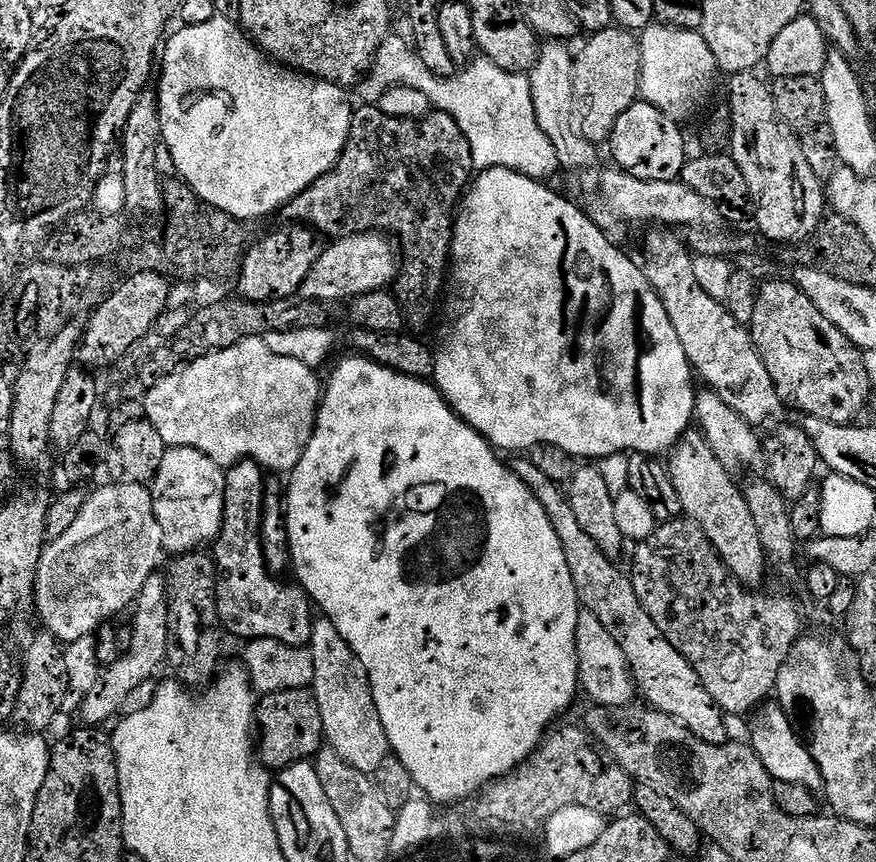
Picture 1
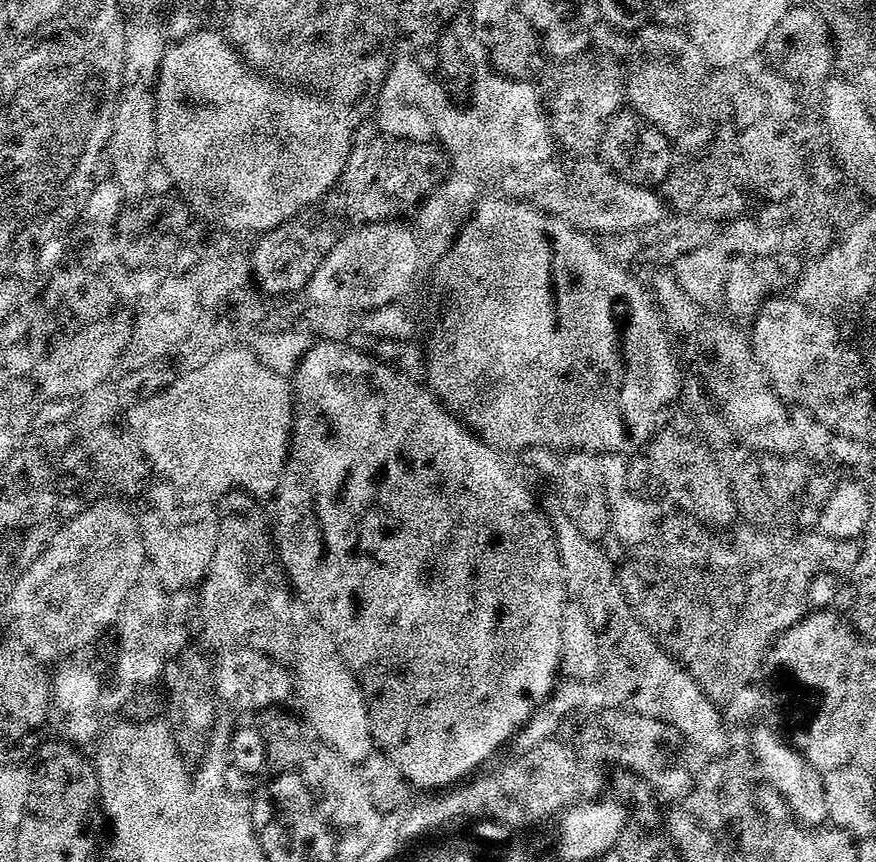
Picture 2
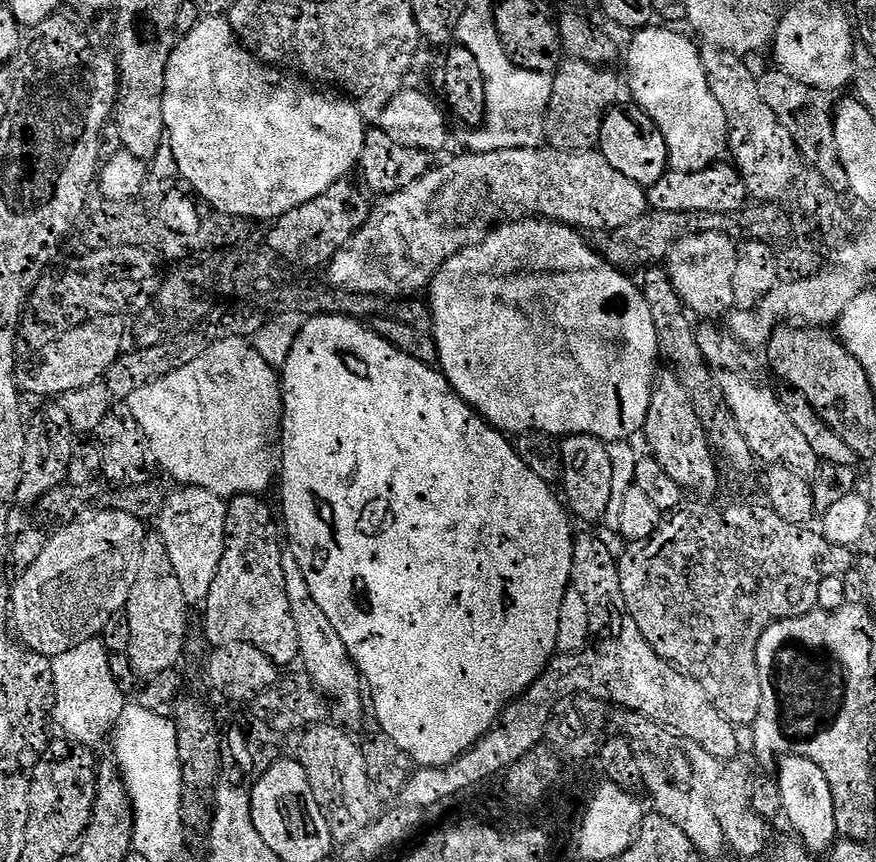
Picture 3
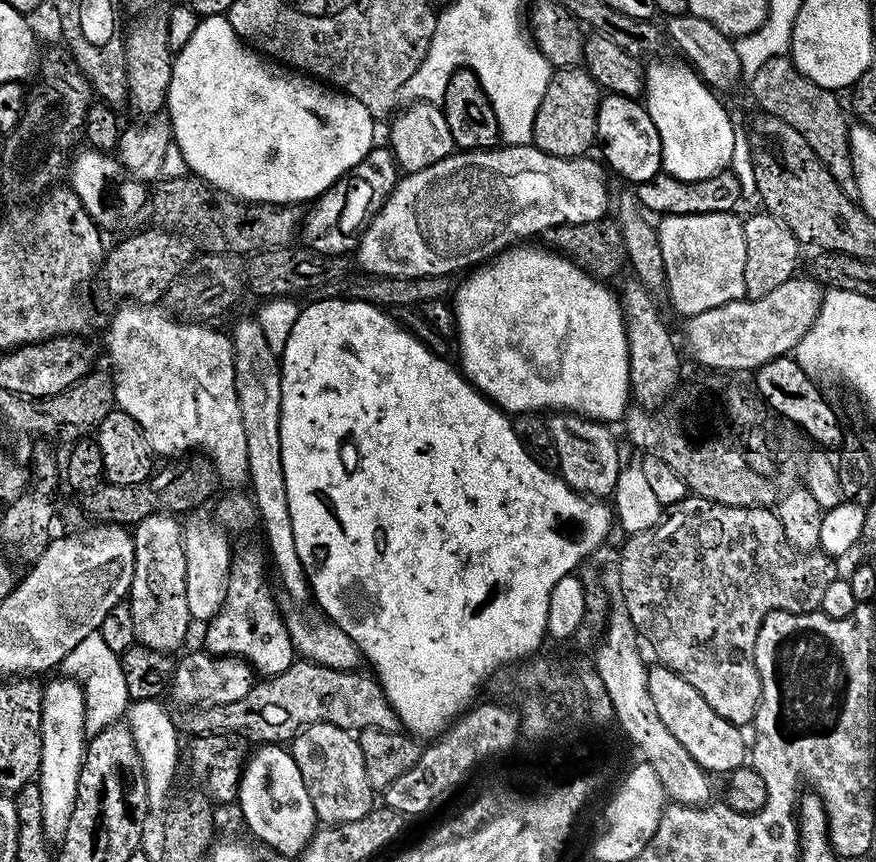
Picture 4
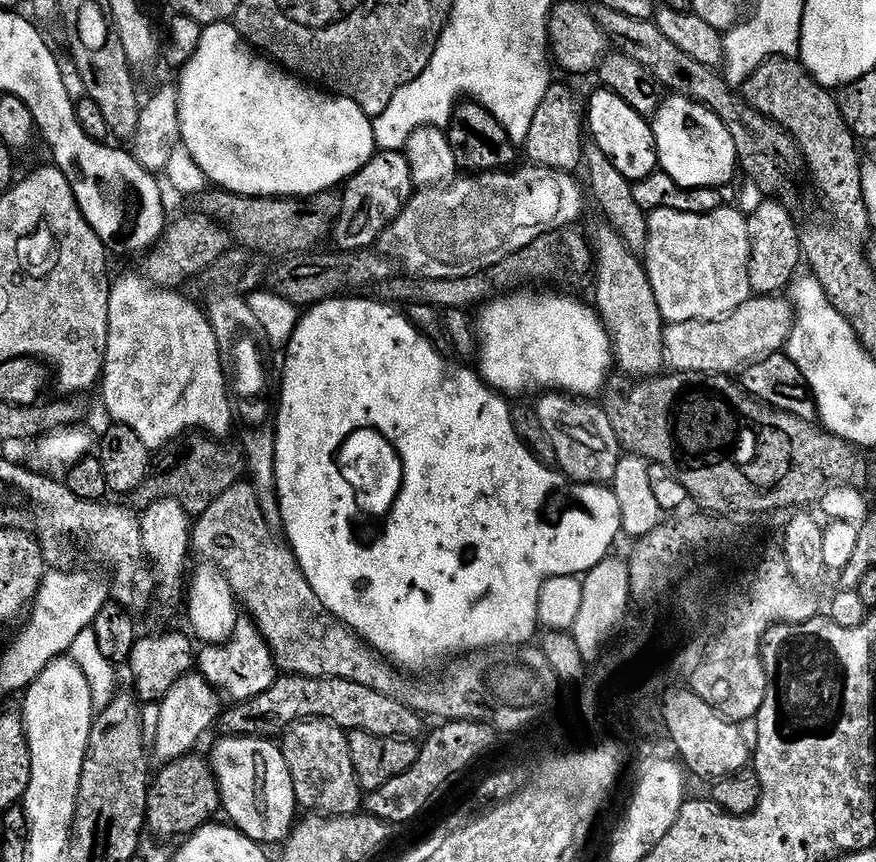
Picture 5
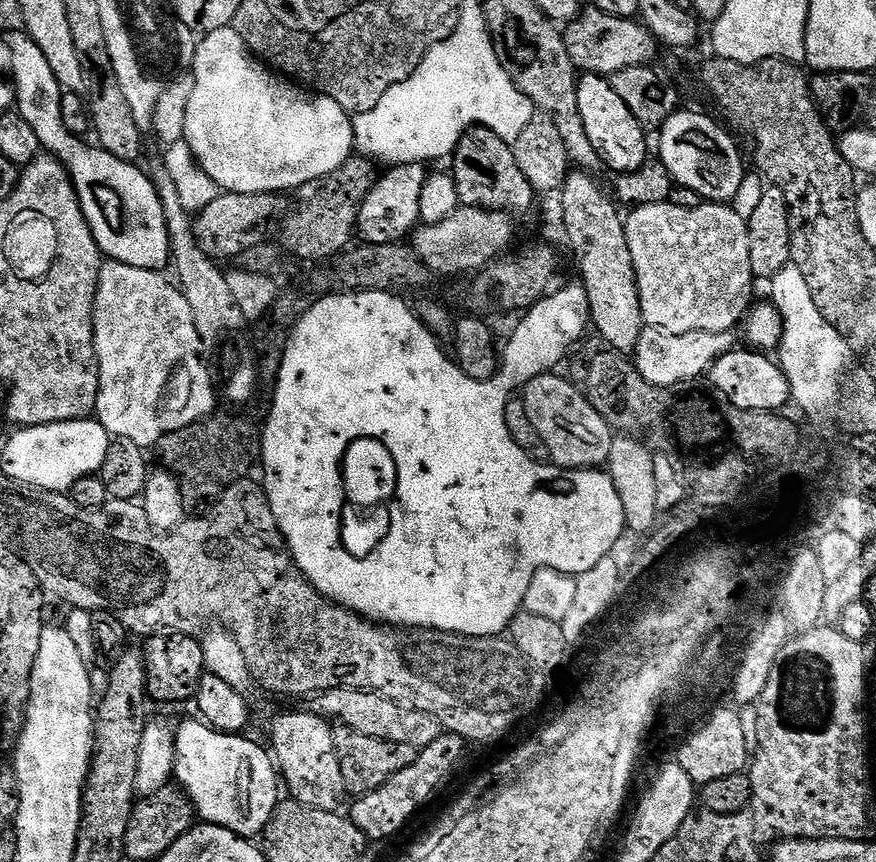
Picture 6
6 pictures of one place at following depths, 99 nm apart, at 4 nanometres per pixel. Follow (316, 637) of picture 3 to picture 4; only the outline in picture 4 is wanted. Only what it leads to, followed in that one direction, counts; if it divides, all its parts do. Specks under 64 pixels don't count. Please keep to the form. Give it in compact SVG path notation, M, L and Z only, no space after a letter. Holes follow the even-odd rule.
M241 323L235 324L233 327L233 351L237 356L237 360L235 362L235 386L236 386L236 396L240 399L240 413L242 414L242 422L244 423L244 430L246 432L246 450L248 451L248 457L250 458L250 474L248 475L248 479L250 481L250 489L252 488L252 496L251 499L254 501L254 507L258 513L259 523L264 524L264 536L268 539L268 548L267 551L270 553L272 551L272 556L276 559L276 568L280 571L280 580L284 583L284 588L289 592L290 595L293 596L296 600L304 600L309 599L310 596L310 585L308 583L308 576L304 572L304 567L302 566L302 558L298 558L298 546L294 542L294 524L290 522L290 508L288 506L288 495L286 494L286 478L284 477L284 471L282 470L282 384L281 384L281 371L282 366L279 362L277 353L274 353L270 350L270 346L268 341L266 340L266 336L262 333L262 328L257 326L252 326L250 323Z

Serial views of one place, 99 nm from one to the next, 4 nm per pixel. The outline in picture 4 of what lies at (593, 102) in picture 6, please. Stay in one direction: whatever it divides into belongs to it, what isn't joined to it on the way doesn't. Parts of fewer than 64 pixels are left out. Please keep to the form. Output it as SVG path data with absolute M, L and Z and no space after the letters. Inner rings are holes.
M605 95L600 102L596 130L599 143L604 143L607 167L612 167L622 179L629 180L632 186L648 183L661 174L664 166L662 138L658 134L658 126L654 126L647 107L640 100Z

